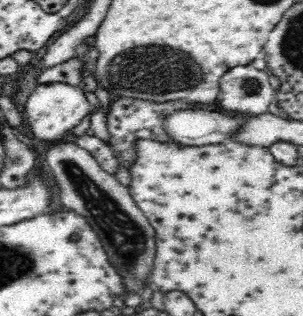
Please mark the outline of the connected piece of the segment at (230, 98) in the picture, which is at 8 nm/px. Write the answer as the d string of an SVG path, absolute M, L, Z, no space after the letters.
M236 66L236 68L228 70L220 78L220 104L226 110L248 112L250 115L268 113L270 104L275 101L275 90L270 85L269 77L268 72L258 70L254 66Z

